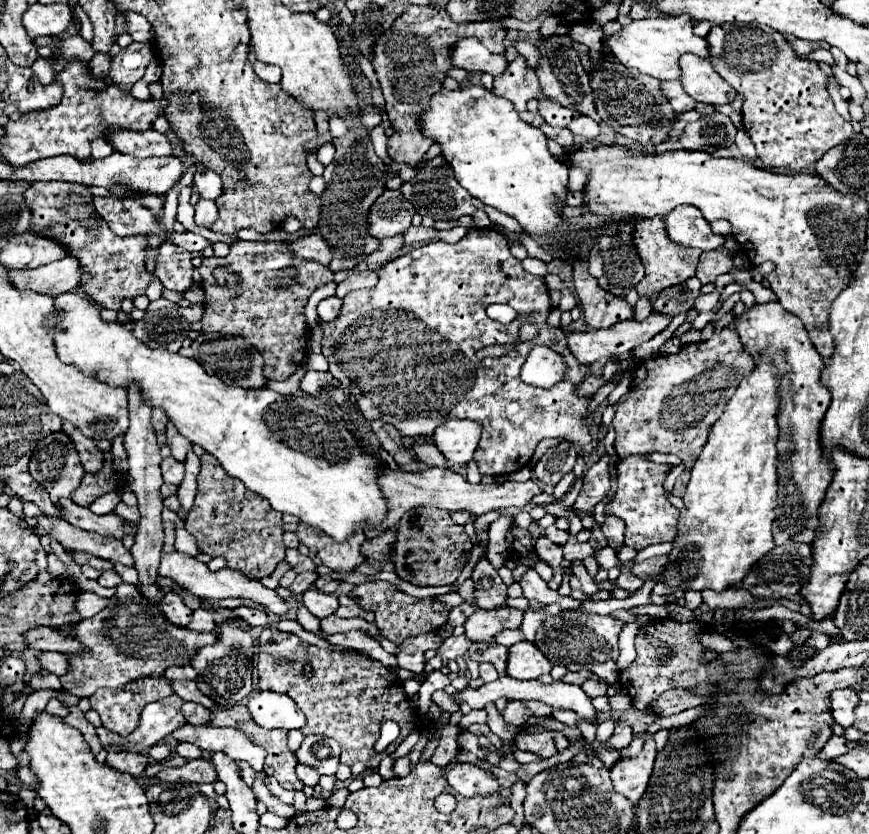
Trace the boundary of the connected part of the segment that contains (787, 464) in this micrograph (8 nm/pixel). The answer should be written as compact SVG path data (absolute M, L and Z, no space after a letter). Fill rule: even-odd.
M778 301L754 303L752 309L746 309L736 317L736 331L742 339L744 349L760 359L760 349L780 347L786 349L786 359L792 371L780 381L780 439L778 439L778 517L774 519L774 545L784 545L792 535L804 529L808 517L818 513L818 507L824 499L824 491L832 481L832 463L822 451L820 443L820 423L830 405L830 393L820 383L820 373L824 369L824 361L820 353L814 349L802 321L796 315L790 315Z

